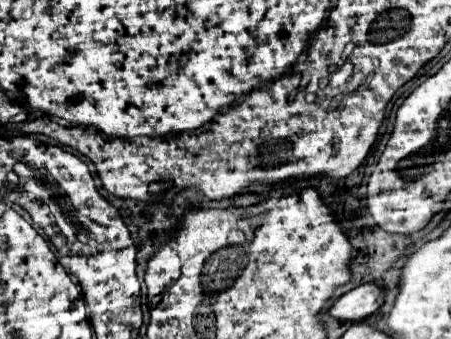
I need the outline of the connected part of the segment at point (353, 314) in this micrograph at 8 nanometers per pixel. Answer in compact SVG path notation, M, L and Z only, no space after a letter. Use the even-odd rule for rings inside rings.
M361 284L359 288L353 288L351 292L343 294L333 308L329 310L331 316L341 320L363 320L377 312L385 302L385 286L379 284Z

